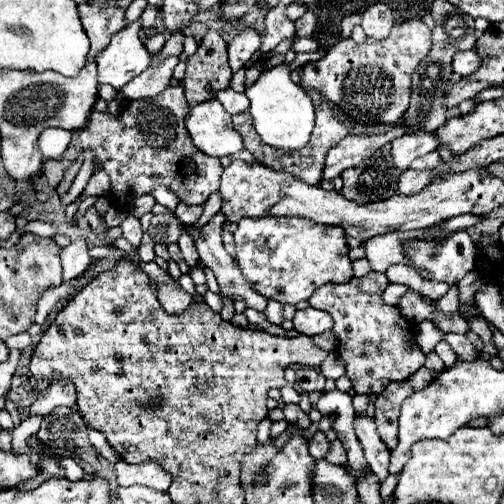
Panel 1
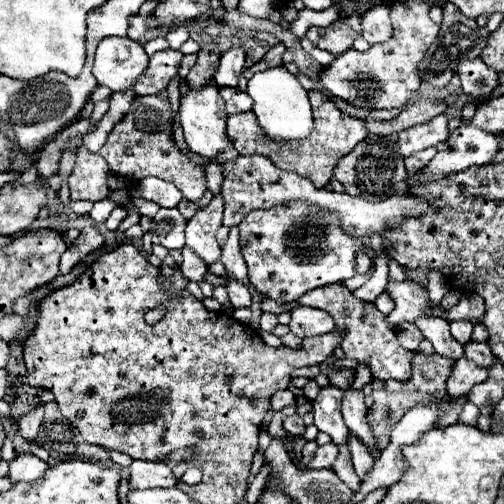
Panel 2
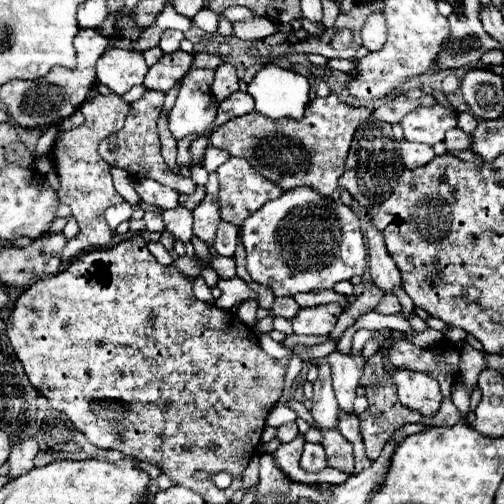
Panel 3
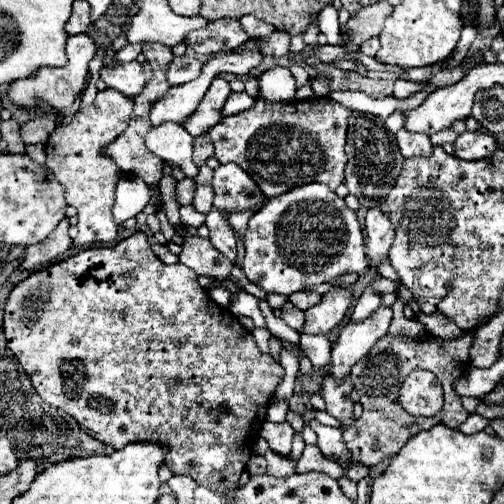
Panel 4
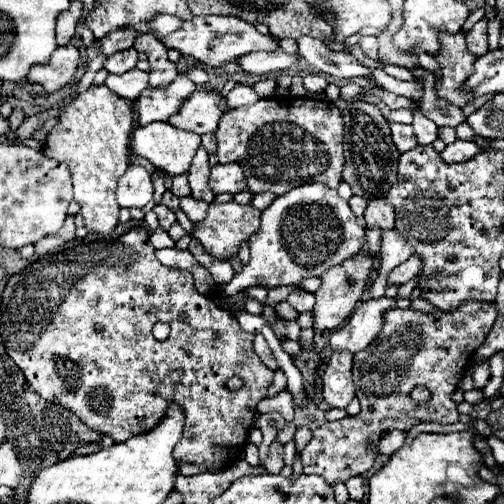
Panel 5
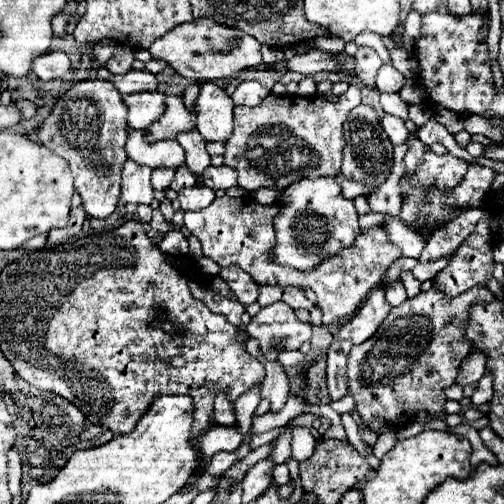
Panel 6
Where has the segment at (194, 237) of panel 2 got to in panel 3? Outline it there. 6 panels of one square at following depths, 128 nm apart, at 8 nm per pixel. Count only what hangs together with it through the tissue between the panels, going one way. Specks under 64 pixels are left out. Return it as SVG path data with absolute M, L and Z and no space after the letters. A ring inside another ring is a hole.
M216 172L208 174L208 184L204 188L206 188L206 196L194 210L194 236L202 238L210 246L214 242L216 226L220 222L220 212L218 212L218 174Z

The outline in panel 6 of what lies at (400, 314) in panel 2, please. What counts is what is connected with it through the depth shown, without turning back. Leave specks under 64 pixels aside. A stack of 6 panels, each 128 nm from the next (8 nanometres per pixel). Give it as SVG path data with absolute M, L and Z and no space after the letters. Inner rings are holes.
M404 144L394 148L394 168L392 168L392 174L388 176L388 180L384 184L380 184L380 188L376 188L368 196L372 212L384 212L384 214L394 214L394 216L400 214L402 200L400 200L400 184L398 182L400 182L400 176L404 172L404 164L402 164L404 152L406 152Z

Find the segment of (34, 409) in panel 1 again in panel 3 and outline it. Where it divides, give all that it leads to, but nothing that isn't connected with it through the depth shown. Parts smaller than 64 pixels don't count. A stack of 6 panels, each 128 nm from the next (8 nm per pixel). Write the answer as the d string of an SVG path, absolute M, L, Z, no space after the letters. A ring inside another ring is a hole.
M24 440L24 442L18 442L14 444L12 448L12 454L8 458L8 464L10 464L10 472L8 472L8 478L12 480L14 476L20 476L24 472L30 472L34 468L34 458L38 454L38 444L36 442L30 442L30 440Z

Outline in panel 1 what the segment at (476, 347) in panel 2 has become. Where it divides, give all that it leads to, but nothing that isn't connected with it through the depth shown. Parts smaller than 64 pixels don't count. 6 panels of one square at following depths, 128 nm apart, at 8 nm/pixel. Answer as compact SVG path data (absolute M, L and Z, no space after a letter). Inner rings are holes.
M446 334L446 342L452 346L452 350L458 354L460 360L466 360L466 362L472 362L480 356L480 352L476 350L476 346L466 338L466 336L460 336L460 334Z

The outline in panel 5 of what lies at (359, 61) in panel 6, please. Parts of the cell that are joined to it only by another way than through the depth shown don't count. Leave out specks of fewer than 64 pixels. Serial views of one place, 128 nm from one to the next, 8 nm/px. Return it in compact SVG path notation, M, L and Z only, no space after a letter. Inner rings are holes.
M364 36L360 40L360 48L362 48L364 56L368 56L370 60L378 60L378 40L376 40L376 36Z

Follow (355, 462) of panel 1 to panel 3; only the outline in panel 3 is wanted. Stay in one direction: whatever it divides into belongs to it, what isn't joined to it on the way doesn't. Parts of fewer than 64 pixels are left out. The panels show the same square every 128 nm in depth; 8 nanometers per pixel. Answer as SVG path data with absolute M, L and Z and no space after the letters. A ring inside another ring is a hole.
M326 358L318 360L318 378L314 380L314 398L312 398L312 416L320 428L336 428L338 426L338 404L332 390L332 378Z

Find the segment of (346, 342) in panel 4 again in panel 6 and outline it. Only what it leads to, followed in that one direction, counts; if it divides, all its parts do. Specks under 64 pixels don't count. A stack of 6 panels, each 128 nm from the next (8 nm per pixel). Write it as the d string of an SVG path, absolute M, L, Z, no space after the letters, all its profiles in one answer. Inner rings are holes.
M374 288L360 306L360 310L356 312L356 316L338 330L338 338L350 340L354 344L366 342L378 330L378 326L388 316L388 312L390 312L390 304L384 298L384 290Z

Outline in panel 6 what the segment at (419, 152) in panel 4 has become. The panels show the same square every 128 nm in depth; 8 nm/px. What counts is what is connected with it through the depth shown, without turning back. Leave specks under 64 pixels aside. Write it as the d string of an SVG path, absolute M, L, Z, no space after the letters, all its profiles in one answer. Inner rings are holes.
M386 114L386 116L380 118L380 124L382 124L382 128L388 134L388 138L390 138L392 144L404 144L406 142L408 130L406 130L402 118L396 118L396 116Z

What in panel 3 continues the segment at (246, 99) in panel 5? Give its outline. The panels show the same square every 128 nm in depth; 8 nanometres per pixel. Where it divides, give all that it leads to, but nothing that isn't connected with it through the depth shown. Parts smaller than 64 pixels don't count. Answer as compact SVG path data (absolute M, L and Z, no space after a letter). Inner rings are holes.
M234 92L232 96L228 96L220 106L218 106L218 114L216 114L216 124L212 124L212 128L236 118L236 116L244 116L248 112L254 110L252 104L252 96L248 92ZM187 136L186 138L177 142L177 165L179 167L190 167L191 159L190 159L190 150L189 146L196 140L198 136Z

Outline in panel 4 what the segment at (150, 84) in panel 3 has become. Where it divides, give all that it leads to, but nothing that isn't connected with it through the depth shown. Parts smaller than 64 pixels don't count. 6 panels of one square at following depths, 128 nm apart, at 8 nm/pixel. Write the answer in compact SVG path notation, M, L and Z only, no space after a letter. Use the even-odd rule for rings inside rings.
M178 56L170 64L170 80L172 80L172 84L190 82L200 76L200 70L202 70L200 60L190 58L190 56Z

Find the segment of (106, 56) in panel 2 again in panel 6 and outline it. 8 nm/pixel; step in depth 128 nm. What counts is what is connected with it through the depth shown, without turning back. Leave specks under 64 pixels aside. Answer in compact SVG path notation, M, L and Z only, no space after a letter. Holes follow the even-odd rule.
M130 70L124 76L110 76L112 84L116 90L126 96L126 94L136 94L136 92L150 92L158 90L158 80L154 74L146 70Z

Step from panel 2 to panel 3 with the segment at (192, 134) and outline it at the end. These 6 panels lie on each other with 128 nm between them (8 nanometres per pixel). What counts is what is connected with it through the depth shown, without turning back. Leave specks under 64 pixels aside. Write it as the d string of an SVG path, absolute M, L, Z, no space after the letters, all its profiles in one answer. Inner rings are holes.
M210 68L190 70L184 76L180 92L178 92L178 98L176 98L174 106L172 106L172 110L168 112L168 128L170 128L170 132L172 132L172 136L176 140L182 140L192 132L204 132L214 122L218 104L216 104L216 100L212 96L212 90L210 90L212 82L214 82L214 70L210 70Z

